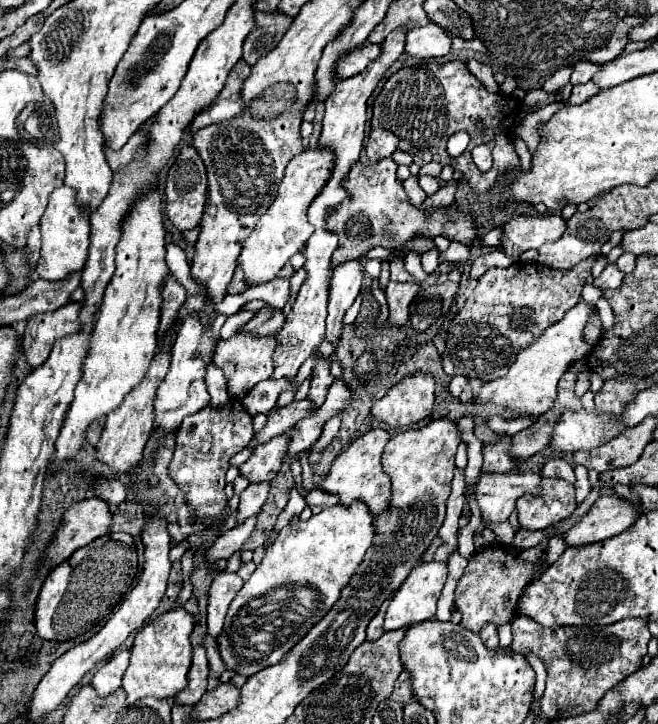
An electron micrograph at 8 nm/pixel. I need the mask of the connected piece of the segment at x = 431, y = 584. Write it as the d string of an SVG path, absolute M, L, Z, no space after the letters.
M425 562L413 568L413 572L407 576L407 580L401 584L401 588L395 592L387 614L385 614L385 630L397 630L397 628L405 628L411 622L423 622L423 620L431 620L435 616L435 608L437 608L437 600L439 594L443 590L447 578L447 562Z

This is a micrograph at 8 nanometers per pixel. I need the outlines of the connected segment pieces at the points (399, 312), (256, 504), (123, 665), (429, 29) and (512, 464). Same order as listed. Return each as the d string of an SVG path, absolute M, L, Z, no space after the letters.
M389 282L389 286L385 288L387 294L387 302L389 302L389 322L403 326L407 324L409 318L409 304L413 300L413 296L417 294L419 284L415 282Z
M255 482L255 484L249 484L241 492L237 524L241 524L241 520L245 520L245 518L249 518L261 510L261 506L265 504L265 500L269 496L269 488L271 488L271 482Z
M121 650L121 652L115 652L111 660L107 660L105 664L99 666L99 670L95 672L93 680L91 680L91 686L97 690L97 694L101 698L107 698L109 694L113 694L115 690L121 688L121 680L123 680L123 674L129 666L129 650Z
M427 24L413 28L405 38L405 52L417 58L437 58L445 56L451 50L451 40L437 24Z
M501 436L493 444L483 446L483 468L487 472L509 472L519 466L519 460L513 460L511 456L511 436Z

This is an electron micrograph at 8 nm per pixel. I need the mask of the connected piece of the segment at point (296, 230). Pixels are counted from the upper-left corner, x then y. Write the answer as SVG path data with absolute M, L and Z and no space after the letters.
M305 148L305 152L297 154L287 164L275 202L261 216L261 220L257 222L251 236L245 240L243 250L237 258L237 266L243 270L247 286L267 284L269 280L277 278L279 270L287 264L287 260L293 254L303 252L305 240L313 234L313 228L309 228L307 222L307 208L317 196L317 192L321 192L325 180L329 178L331 168L333 168L333 154L325 152L323 148L315 148L315 150Z

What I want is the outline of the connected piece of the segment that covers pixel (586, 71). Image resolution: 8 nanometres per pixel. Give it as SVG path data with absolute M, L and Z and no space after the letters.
M583 60L579 64L575 64L573 68L573 74L571 74L571 84L581 84L581 82L589 82L599 70L601 70L603 64L599 62L591 62L591 60Z

